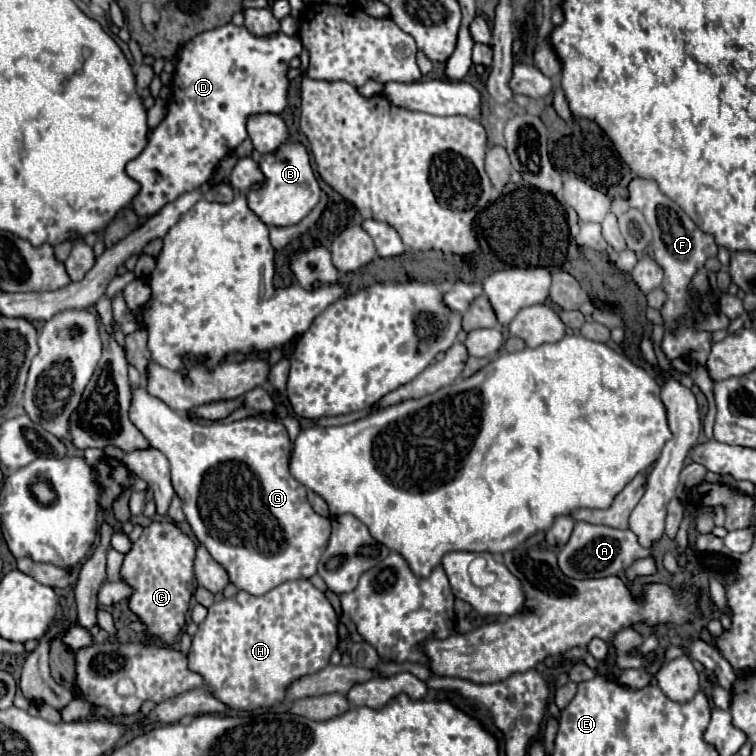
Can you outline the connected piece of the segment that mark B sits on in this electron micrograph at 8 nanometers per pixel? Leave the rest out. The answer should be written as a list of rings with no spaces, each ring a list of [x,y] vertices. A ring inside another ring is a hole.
[[[295,142],[281,144],[275,154],[263,156],[263,160],[259,162],[259,168],[267,176],[267,182],[261,188],[251,190],[247,194],[247,200],[249,200],[251,212],[269,228],[299,224],[319,202],[321,188],[315,178],[315,172],[311,170],[309,154],[301,144],[295,144]]]

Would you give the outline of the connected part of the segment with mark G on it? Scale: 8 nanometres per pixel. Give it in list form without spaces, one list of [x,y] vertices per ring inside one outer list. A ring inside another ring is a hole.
[[[143,386],[133,392],[129,414],[131,422],[147,438],[147,442],[169,460],[173,488],[183,502],[183,514],[191,526],[191,532],[199,544],[207,548],[211,558],[227,570],[231,582],[239,590],[261,596],[275,588],[275,584],[285,580],[309,580],[317,572],[319,558],[331,536],[331,522],[309,506],[305,486],[291,476],[291,442],[281,422],[245,418],[239,422],[197,424],[183,418],[183,414],[173,412],[161,400],[147,396]]]

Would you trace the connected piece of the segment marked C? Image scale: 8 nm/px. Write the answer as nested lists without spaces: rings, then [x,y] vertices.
[[[151,522],[125,554],[121,566],[121,580],[133,588],[129,610],[147,626],[147,634],[151,638],[161,638],[167,646],[177,642],[179,632],[185,626],[193,594],[193,560],[195,544],[189,536],[171,522]]]

